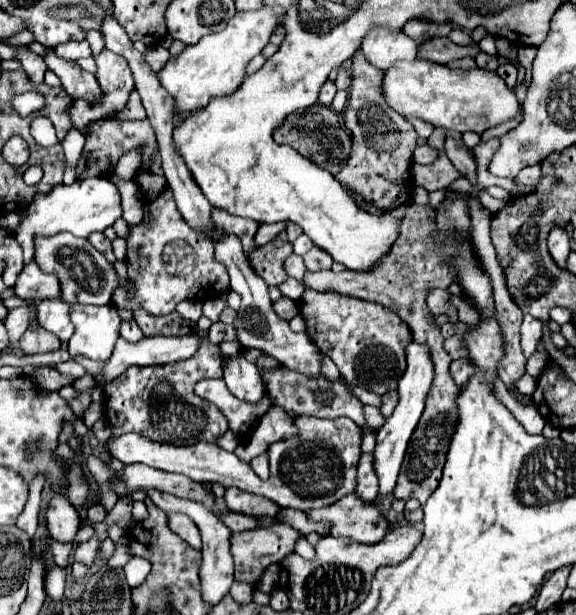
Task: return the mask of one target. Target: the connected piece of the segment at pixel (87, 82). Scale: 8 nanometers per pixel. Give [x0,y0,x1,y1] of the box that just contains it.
[43,47,99,99]

